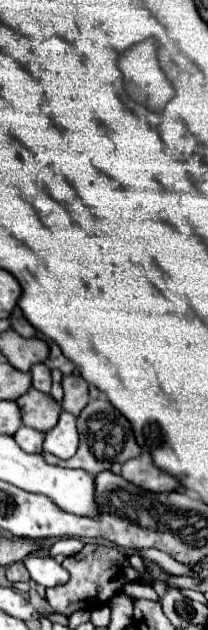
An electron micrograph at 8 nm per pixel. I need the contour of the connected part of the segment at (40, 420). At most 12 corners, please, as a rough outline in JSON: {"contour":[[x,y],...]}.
{"contour":[[33,387],[17,399],[23,425],[53,429],[63,411]]}

